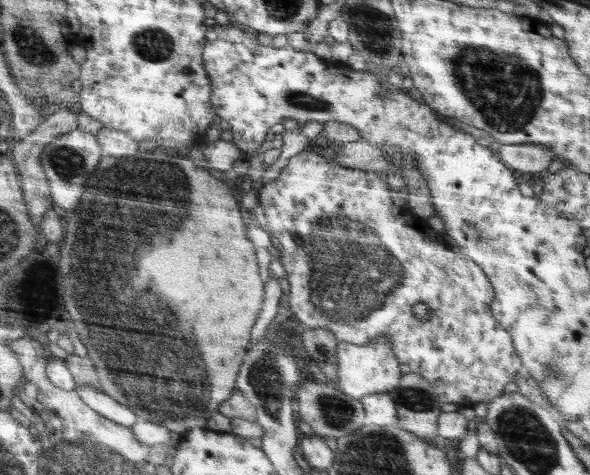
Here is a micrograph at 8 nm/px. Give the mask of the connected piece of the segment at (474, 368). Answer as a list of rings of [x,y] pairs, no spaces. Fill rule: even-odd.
[[[315,146],[307,147],[301,153],[293,155],[287,161],[287,165],[277,173],[277,179],[270,184],[261,187],[258,195],[261,207],[265,211],[265,223],[274,242],[274,255],[283,264],[290,289],[288,294],[288,306],[294,316],[307,328],[324,327],[332,331],[333,336],[339,341],[351,342],[353,345],[369,345],[369,342],[377,337],[387,337],[393,355],[401,363],[409,367],[409,372],[423,377],[435,388],[435,395],[439,405],[446,403],[456,404],[460,408],[474,407],[479,403],[489,403],[495,397],[504,393],[507,384],[515,382],[515,374],[521,371],[519,359],[511,334],[493,317],[490,305],[494,298],[492,288],[486,273],[473,261],[468,261],[462,253],[451,250],[444,233],[433,230],[424,219],[418,219],[392,202],[393,191],[382,180],[380,173],[343,167],[336,161],[328,160],[327,151],[322,151]],[[423,303],[431,309],[429,320],[417,320],[413,315],[413,305]]]

